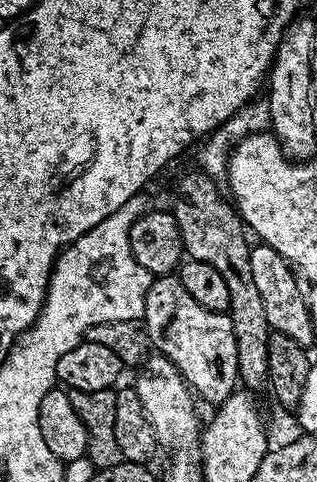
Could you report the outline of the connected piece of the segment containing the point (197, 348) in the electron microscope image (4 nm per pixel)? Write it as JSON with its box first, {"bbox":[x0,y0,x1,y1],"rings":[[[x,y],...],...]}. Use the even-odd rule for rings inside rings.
{"bbox":[143,275,238,402],"rings":[[[161,275],[149,284],[143,324],[150,346],[168,357],[202,402],[223,402],[238,388],[237,348],[228,313],[199,307],[184,289],[180,276]]]}

